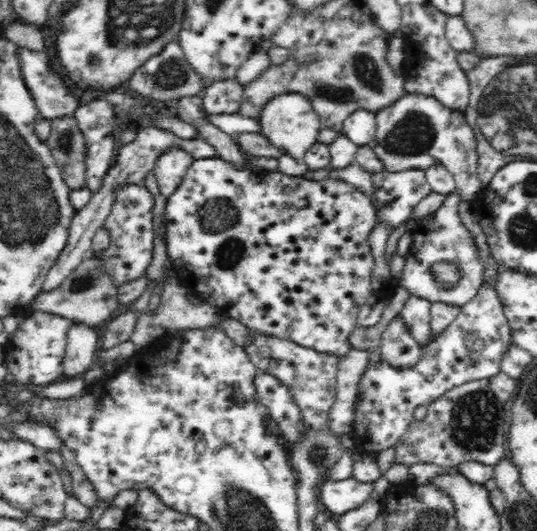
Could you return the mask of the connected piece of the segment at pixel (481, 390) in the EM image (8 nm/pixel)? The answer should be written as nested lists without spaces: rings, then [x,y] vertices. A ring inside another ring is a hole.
[[[502,371],[486,379],[450,388],[434,403],[428,404],[425,419],[412,422],[395,443],[394,463],[407,466],[435,463],[453,470],[466,461],[496,465],[504,456],[509,455],[506,447],[509,413],[504,410],[504,405],[514,391],[516,381]]]

